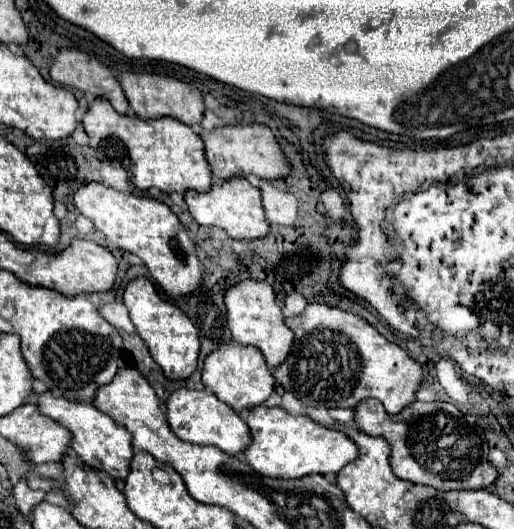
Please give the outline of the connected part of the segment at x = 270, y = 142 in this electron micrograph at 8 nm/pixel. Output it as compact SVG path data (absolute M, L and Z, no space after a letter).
M239 123L239 125L223 125L215 131L207 133L199 129L201 139L205 141L205 159L211 167L215 181L225 181L229 177L245 177L255 175L263 181L271 181L277 177L285 177L289 173L289 167L283 159L283 151L279 149L275 135L267 125L261 123Z

